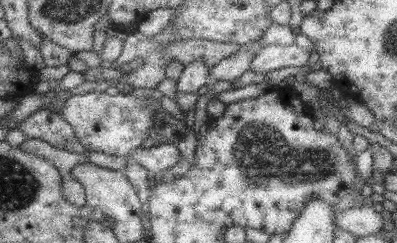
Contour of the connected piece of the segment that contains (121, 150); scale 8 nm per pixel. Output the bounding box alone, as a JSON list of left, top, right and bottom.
[60,86,160,160]

